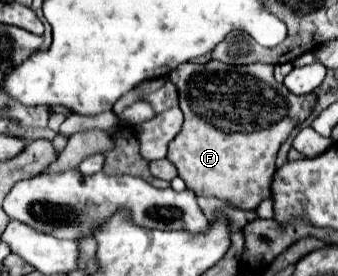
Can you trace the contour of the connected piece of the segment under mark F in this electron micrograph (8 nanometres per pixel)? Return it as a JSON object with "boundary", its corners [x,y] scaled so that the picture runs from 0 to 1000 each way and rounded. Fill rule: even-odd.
{"boundary":[[[636,214],[607,236],[536,228],[500,264],[500,286],[524,308],[530,388],[547,431],[536,475],[500,518],[494,576],[524,605],[553,685],[565,685],[583,714],[607,699],[607,714],[642,714],[725,764],[760,757],[766,736],[802,707],[802,656],[820,620],[814,569],[831,518],[885,446],[908,431],[920,373],[932,373],[932,344],[873,344],[849,330],[837,301],[808,286],[808,236],[784,228],[672,236]]]}

